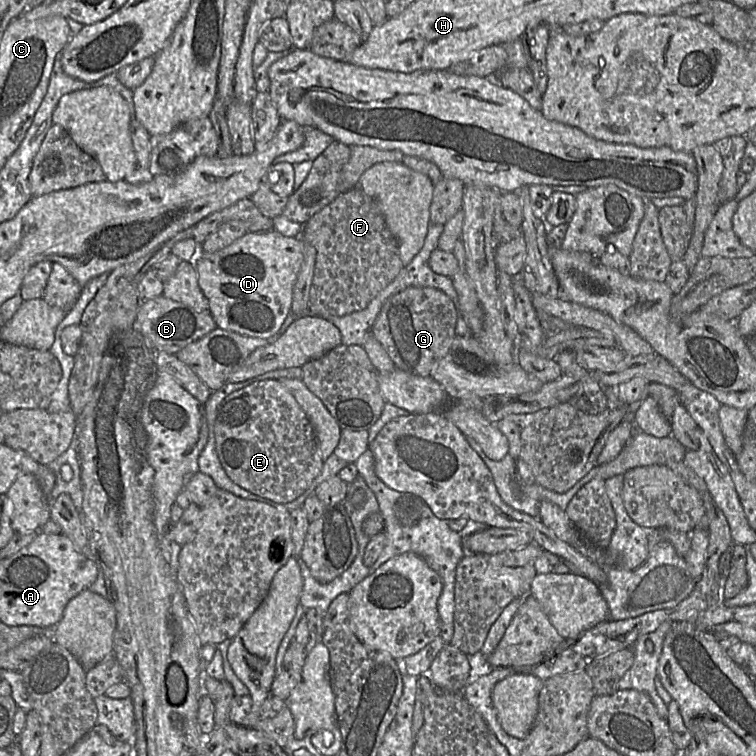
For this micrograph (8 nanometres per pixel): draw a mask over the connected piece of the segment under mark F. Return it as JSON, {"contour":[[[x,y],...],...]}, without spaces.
{"contour":[[[357,186],[340,193],[302,225],[300,239],[316,249],[316,261],[307,311],[321,318],[344,316],[364,309],[404,267],[398,243],[388,229],[377,202]]]}

